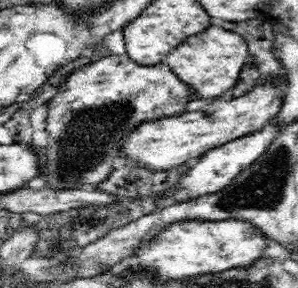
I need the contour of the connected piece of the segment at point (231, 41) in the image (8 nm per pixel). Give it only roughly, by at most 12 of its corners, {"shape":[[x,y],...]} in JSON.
{"shape":[[209,26],[166,60],[197,98],[235,86],[241,35]]}

